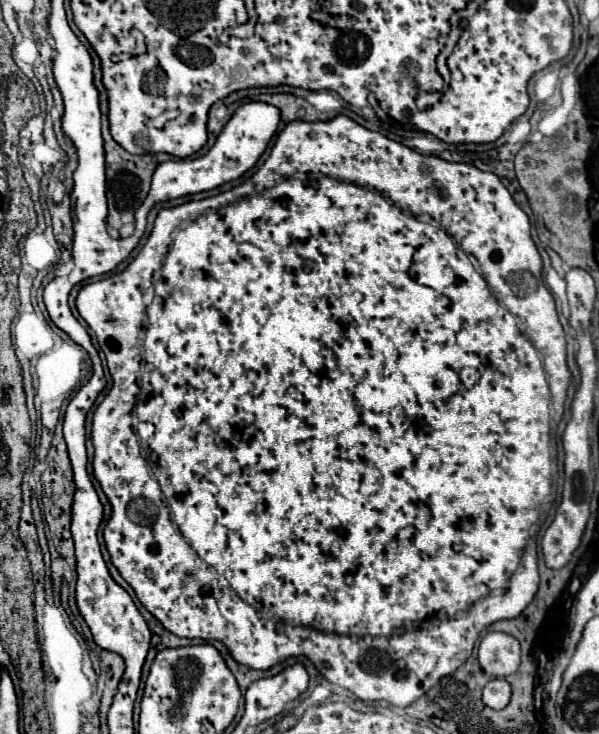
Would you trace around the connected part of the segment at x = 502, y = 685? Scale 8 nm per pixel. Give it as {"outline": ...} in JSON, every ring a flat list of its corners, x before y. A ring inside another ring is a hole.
{"outline":[[492,678,492,680,484,686,482,702,484,702,488,708,500,710,500,708,506,708,506,704,510,702,510,696,512,696,510,684,508,684,504,678]]}

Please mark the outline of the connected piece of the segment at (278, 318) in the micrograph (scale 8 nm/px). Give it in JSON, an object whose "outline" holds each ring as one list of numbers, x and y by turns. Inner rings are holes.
{"outline":[[338,114,338,116,334,116,334,118,332,118,332,120,326,120,326,122,304,122,304,120,294,120,294,122,290,122,290,124,288,124,288,126,286,126,286,128,284,128,284,130,282,130,282,132,280,132,280,136,278,136,278,138,276,138,276,144,274,144,274,148,272,148,272,152,270,152,270,156,268,156,268,160,266,160,266,162,264,162,264,166,262,166,262,168,260,168,260,170,258,170,258,172,256,172,256,174,254,174,254,176,252,176,252,178,250,178,250,180,248,180,248,182,244,182,244,184,242,184,242,186,238,186,238,188,234,188,234,190,228,190,228,192,224,192,224,194,220,194,220,196,210,196,210,198,204,198,204,200,192,200,192,202,186,202,186,204,180,204,180,206,174,206,174,208,162,208,162,210,160,210,160,212,158,212,158,216,156,216,156,222,154,222,154,228,152,228,152,234,150,234,150,238,148,238,148,240,146,240,146,244,144,244,144,248,142,248,142,250,140,250,140,252,138,252,138,256,136,256,136,258,134,258,134,260,132,260,132,262,130,262,130,264,128,264,128,266,126,266,126,270,124,270,124,272,120,272,120,274,112,274,112,276,110,276,110,278,104,278,104,280,98,280,98,282,90,282,90,284,86,284,86,286,82,286,82,288,80,288,80,292,78,292,78,296,76,296,76,308,78,308,78,312,80,312,80,316,82,316,82,318,84,318,84,320,86,320,86,324,88,324,88,326,90,326,90,328,92,328,92,330,94,330,94,334,96,334,96,338,98,338,98,344,100,344,100,348,102,348,102,352,104,352,104,356,106,356,106,362,108,362,108,370,110,370,110,374,112,374,112,380,114,380,114,384,112,384,112,388,110,388,110,392,108,392,108,394,106,394,106,396,104,396,104,400,102,400,102,402,100,402,100,406,98,406,98,408,96,408,96,412,94,412,94,420,92,420,92,444,94,444,94,460,92,460,92,470,94,470,94,478,96,478,96,480,98,480,98,484,100,484,100,486,102,486,102,490,104,490,104,494,106,494,106,498,108,498,108,502,110,502,110,506,112,506,112,516,110,516,110,520,108,520,108,524,106,524,106,528,104,528,104,542,106,542,106,548,108,548,108,552,110,552,110,558,112,558,112,564,114,564,114,566,116,566,116,568,118,568,118,572,120,572,120,574,122,574,122,578,124,578,124,580,126,580,126,582,128,582,128,584,130,584,130,586,132,586,132,590,134,590,134,592,136,592,136,596,138,596,138,600,140,600,140,604,142,604,142,606,144,606,144,608,146,608,146,610,148,610,148,612,150,612,150,614,152,614,152,616,154,616,154,618,156,618,156,620,158,620,158,622,160,622,160,624,162,624,162,626,164,626,164,628,166,628,166,630,168,630,168,632,172,632,172,634,176,634,176,636,182,636,182,638,202,638,202,640,218,640,218,642,222,642,222,644,224,644,224,646,226,646,226,648,228,648,228,652,230,652,230,656,232,656,232,658,234,658,234,660,236,660,236,662,238,662,238,664,244,664,244,666,250,666,250,668,256,668,256,670,268,670,268,668,270,668,270,666,274,666,274,664,278,664,278,662,284,662,284,660,286,660,286,658,288,658,288,656,302,656,302,654,304,654,304,656,308,656,308,658,310,658,310,660,312,660,312,662,314,662,314,666,316,666,316,668,318,668,318,670,320,670,320,674,322,674,322,676,326,676,326,678,328,678,328,680,330,680,330,682,332,682,332,684,336,684,336,686,342,686,342,688,346,688,346,690,350,690,350,692,354,692,354,694,356,694,356,696,358,696,358,698,360,698,360,700,386,700,386,702,390,702,390,704,394,704,394,706,400,706,400,708,406,708,406,706,408,706,408,704,412,704,412,702,414,702,414,700,418,700,418,698,420,698,420,696,424,696,424,694,426,694,426,692,428,692,428,690,430,690,430,688,432,688,432,686,434,686,434,684,436,684,436,682,438,682,438,680,440,680,440,678,442,678,442,676,448,676,448,674,452,674,452,672,454,672,454,670,456,670,456,668,460,668,460,666,462,666,462,664,464,664,464,662,466,662,466,660,468,660,468,656,470,656,470,654,472,654,472,648,474,648,474,644,476,644,476,638,478,638,478,634,480,634,480,632,482,632,482,630,484,630,484,628,486,628,486,626,490,626,490,624,494,624,494,622,498,622,498,620,504,620,504,618,516,618,516,616,518,616,518,614,520,614,520,612,522,612,522,610,524,610,524,608,526,608,526,606,528,606,528,604,530,604,530,600,532,600,532,598,534,598,534,594,536,594,536,593,537,593,537,591,538,591,538,587,539,587,539,582,540,582,540,577,539,577,539,574,538,574,538,563,537,563,537,554,536,554,536,527,534,527,534,526,535,526,535,524,536,524,536,520,538,520,538,517,539,517,539,516,540,516,540,515,543,515,543,514,544,514,544,513,545,513,545,511,546,511,546,507,548,507,548,506,542,506,542,503,550,503,550,505,551,505,551,508,552,508,552,505,553,505,553,502,554,502,554,496,553,496,553,493,552,493,552,491,551,491,551,489,552,489,552,484,551,484,551,482,550,482,550,480,551,480,551,479,552,479,552,476,553,476,553,473,554,473,554,472,555,472,555,471,553,471,553,470,555,470,555,469,556,469,556,463,555,463,555,456,556,456,556,443,555,443,555,441,554,441,554,440,555,440,555,436,552,436,552,435,553,435,553,433,554,433,554,431,555,431,555,428,556,428,556,427,557,427,557,425,558,425,558,424,559,424,559,422,560,422,560,421,561,421,561,419,562,419,562,417,563,417,563,414,564,414,564,400,566,400,566,388,568,388,568,384,570,384,570,372,568,372,568,368,566,368,566,340,564,340,564,330,562,330,562,326,560,326,560,322,558,322,558,314,556,314,556,308,554,308,554,298,552,298,552,294,550,294,550,292,548,292,548,290,546,290,546,286,544,286,544,282,542,282,542,274,540,274,540,272,542,272,542,258,540,258,540,254,538,254,538,250,536,250,536,246,534,246,534,242,532,242,532,238,530,238,530,222,528,222,528,216,526,216,526,214,524,214,524,212,522,212,522,210,520,210,520,208,518,208,518,204,516,204,516,202,514,202,514,200,512,200,512,196,510,196,510,192,508,192,508,190,506,190,506,188,504,188,504,184,502,184,502,182,500,182,500,178,498,178,498,176,496,176,496,174,492,174,492,172,482,172,482,170,478,170,478,168,476,168,476,166,472,166,472,164,466,164,466,162,446,162,446,160,442,160,442,158,438,158,438,156,434,156,434,154,420,154,420,152,416,152,416,150,410,150,410,148,406,148,406,146,404,146,404,144,398,144,398,142,394,142,394,140,390,140,390,138,386,138,386,136,382,136,382,134,378,134,378,132,372,132,372,130,368,130,368,128,364,128,364,126,360,126,360,124,356,124,356,122,354,122,354,120,350,120,350,118,348,118,348,116,344,116,344,114],[246,186,254,186,254,190,258,190,258,194,246,194],[134,404,136,404,136,416,138,416,138,436,140,436,140,442,138,442,138,436,136,436,136,432,134,432,134,428,132,428,132,410,134,410],[140,444,142,444,142,448,144,448,144,450,146,450,146,456,148,456,148,460,150,460,150,466,152,466,152,472,154,472,154,476,156,476,156,480,158,480,158,482,156,482,156,480,154,480,154,476,152,476,152,472,150,472,150,466,148,466,148,462,146,462,146,460,144,460,144,458,142,458,142,454,140,454],[206,562,208,562,208,564,210,564,210,566,212,566,212,568,216,568,216,572,218,572,218,574,220,574,220,576,224,576,224,578,226,578,226,580,220,580,220,578,218,578,218,574,214,574,214,570,210,570,210,566,206,566]]}

